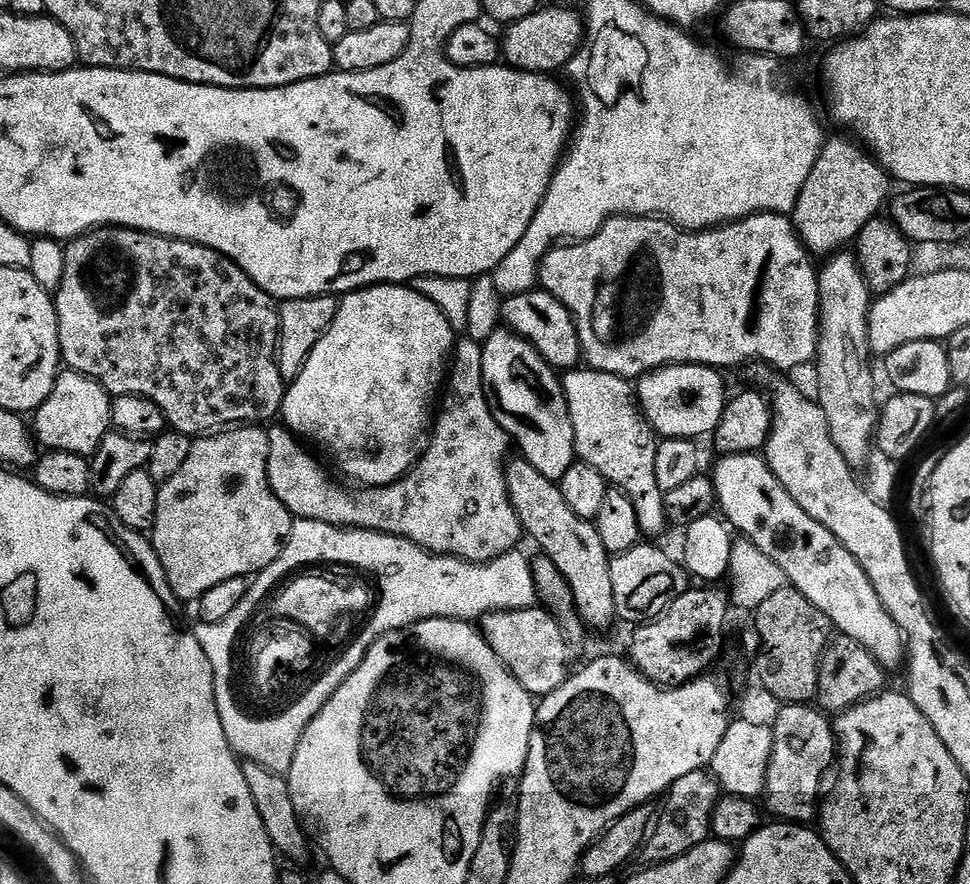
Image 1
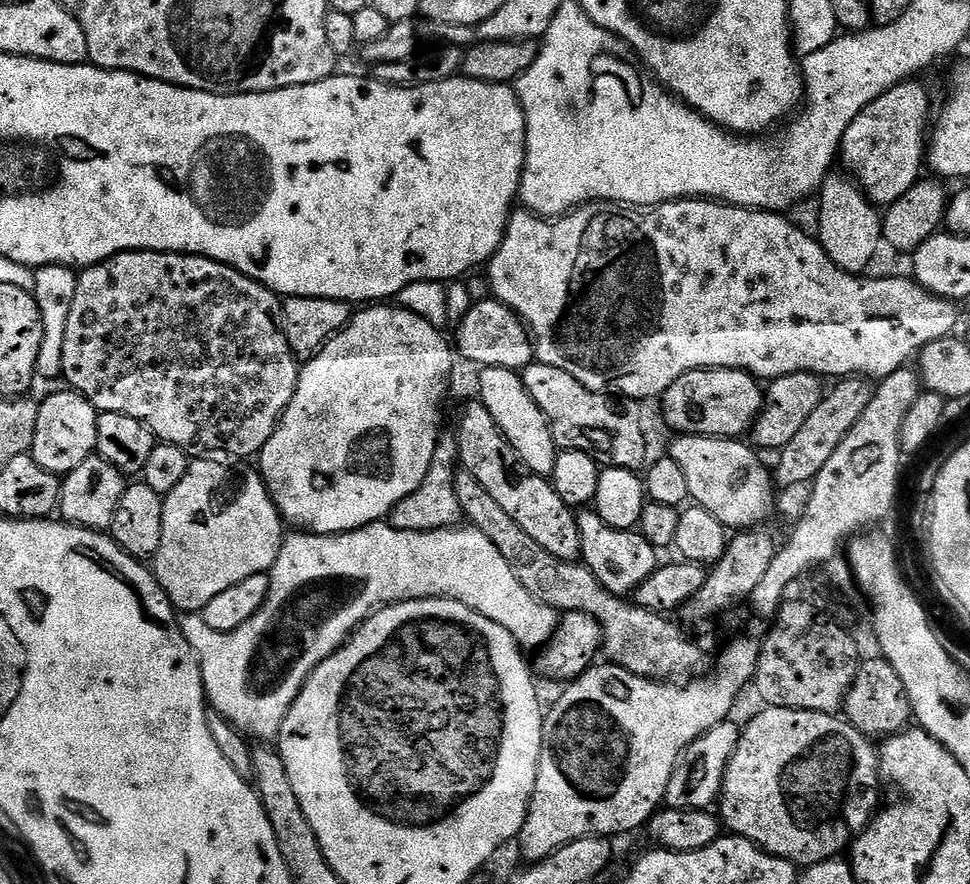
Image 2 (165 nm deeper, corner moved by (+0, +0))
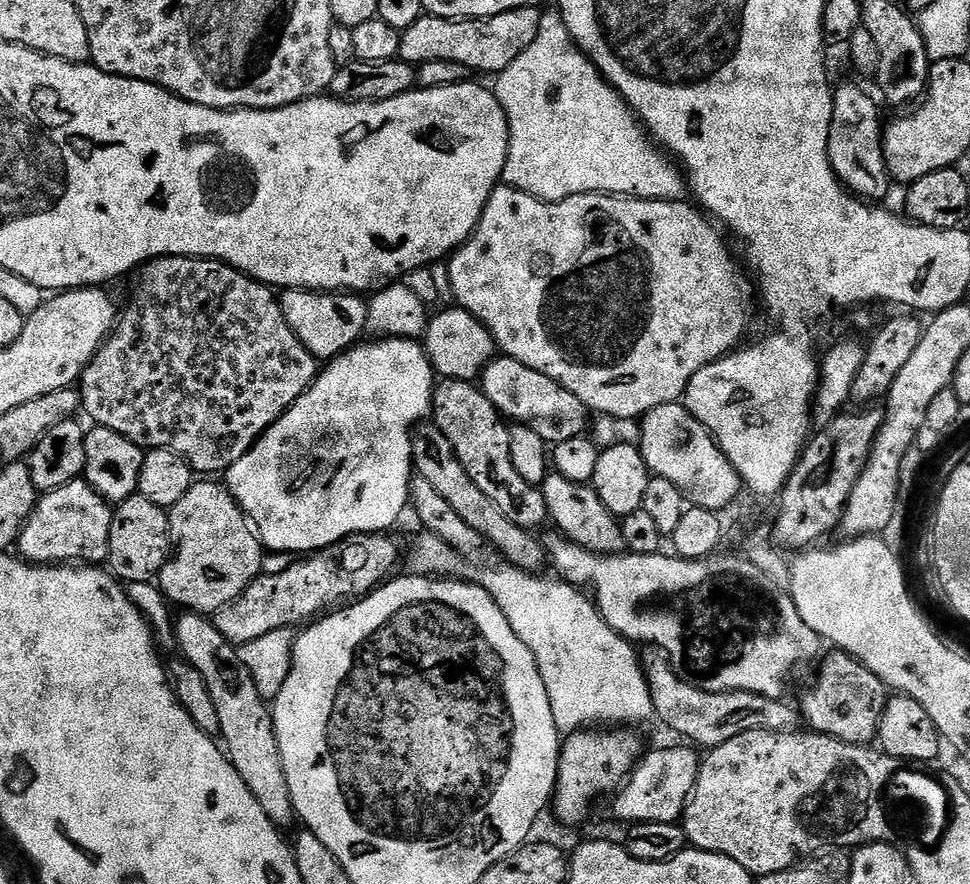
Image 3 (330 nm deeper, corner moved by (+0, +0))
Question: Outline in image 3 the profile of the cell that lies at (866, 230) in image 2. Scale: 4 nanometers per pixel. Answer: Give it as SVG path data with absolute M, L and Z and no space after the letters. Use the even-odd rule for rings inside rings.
M844 84L832 93L832 121L828 135L828 161L840 183L865 202L884 202L888 196L890 177L884 157L885 121L880 121L880 108L856 84Z

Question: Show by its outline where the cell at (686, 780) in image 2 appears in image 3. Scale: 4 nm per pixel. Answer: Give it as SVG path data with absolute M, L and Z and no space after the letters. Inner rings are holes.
M684 747L688 748L660 748L657 752L650 753L649 756L647 753L641 759L624 787L615 793L611 801L613 802L612 812L618 819L628 820L629 825L642 822L674 824L683 817L684 809L688 807L688 798L694 790L700 773L701 761L701 757L696 756L695 747Z

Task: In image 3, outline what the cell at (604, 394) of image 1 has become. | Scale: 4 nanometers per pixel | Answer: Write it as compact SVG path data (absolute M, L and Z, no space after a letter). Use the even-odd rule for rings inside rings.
M500 354L491 360L482 373L482 391L491 404L498 409L501 416L517 425L534 430L544 439L545 445L555 446L566 442L566 438L585 435L589 430L588 408L570 394L558 382L546 378L546 374L538 374L530 366L522 366L522 362L511 360Z

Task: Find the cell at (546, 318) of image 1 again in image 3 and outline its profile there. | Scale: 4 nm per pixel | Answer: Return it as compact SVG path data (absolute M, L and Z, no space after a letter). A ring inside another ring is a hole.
M451 306L445 312L440 312L428 321L427 332L422 337L425 352L427 352L432 370L437 377L444 380L475 381L483 373L491 360L497 355L496 339L490 330L474 314L465 308Z

